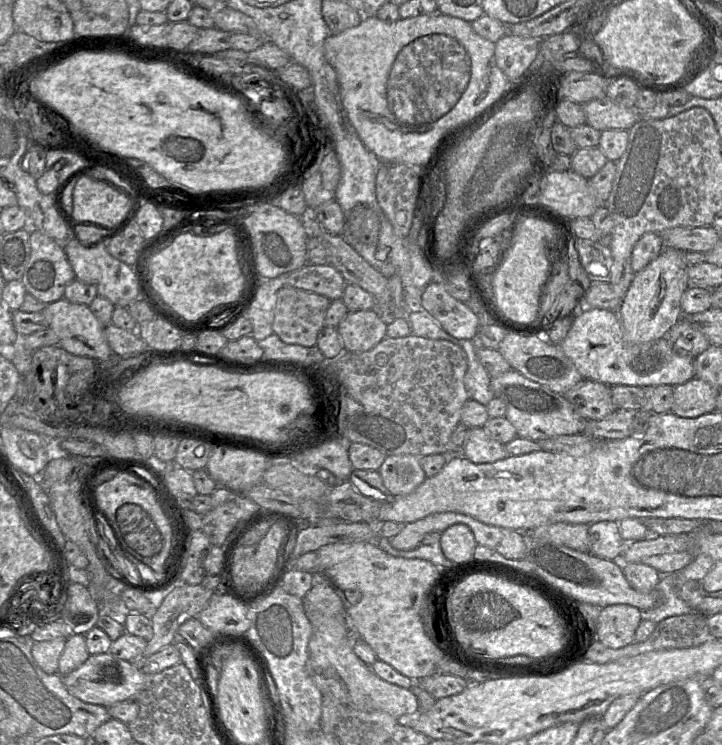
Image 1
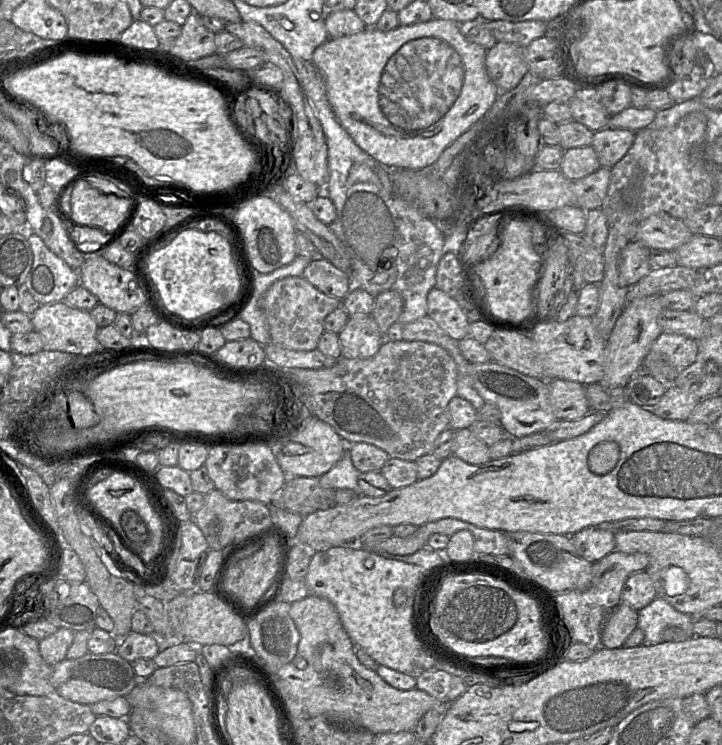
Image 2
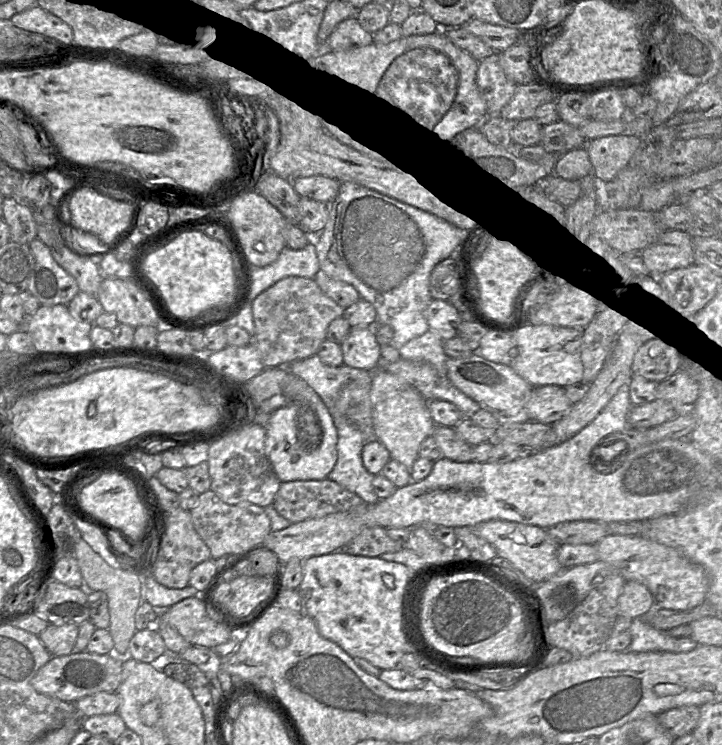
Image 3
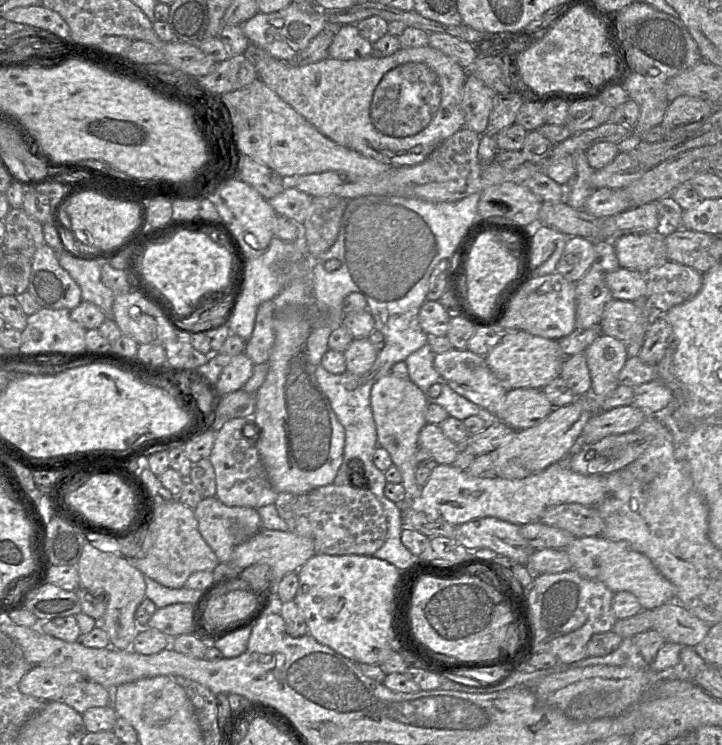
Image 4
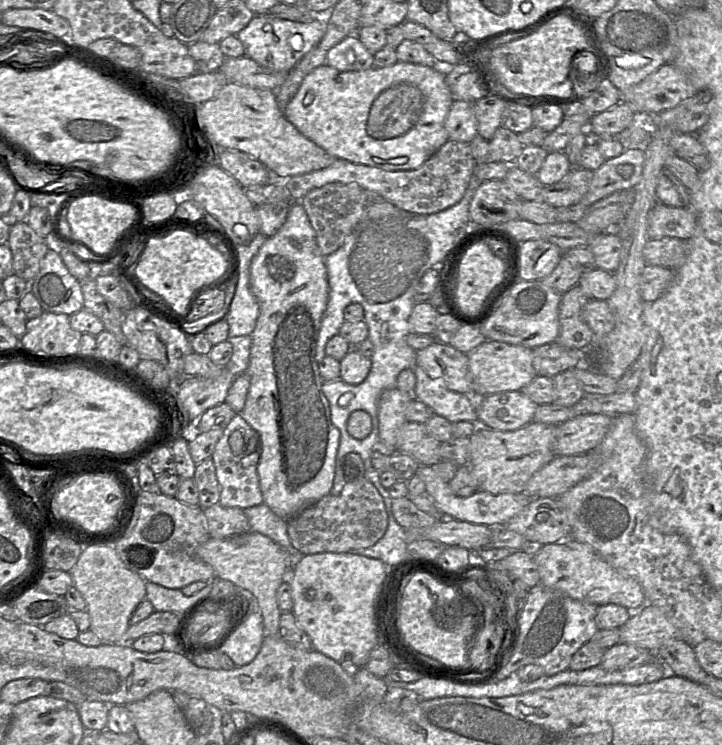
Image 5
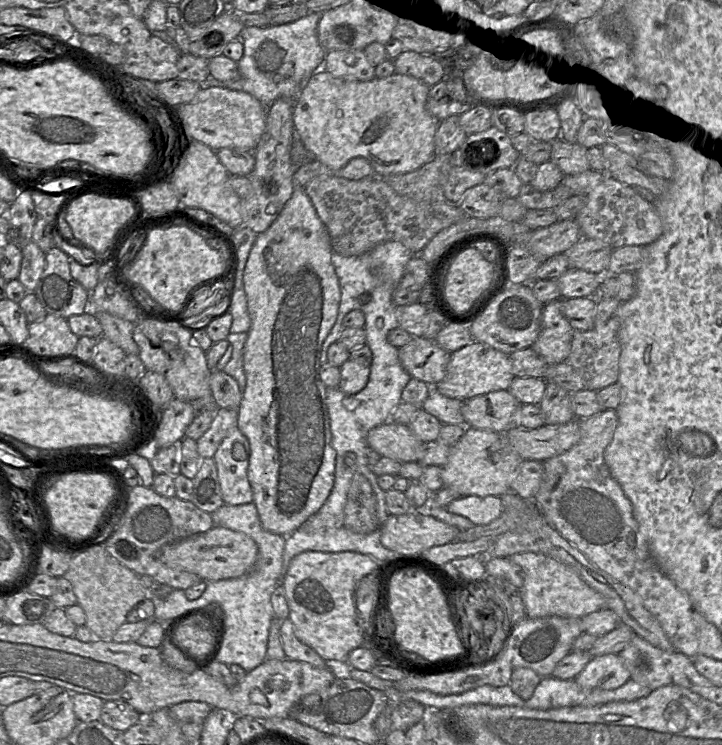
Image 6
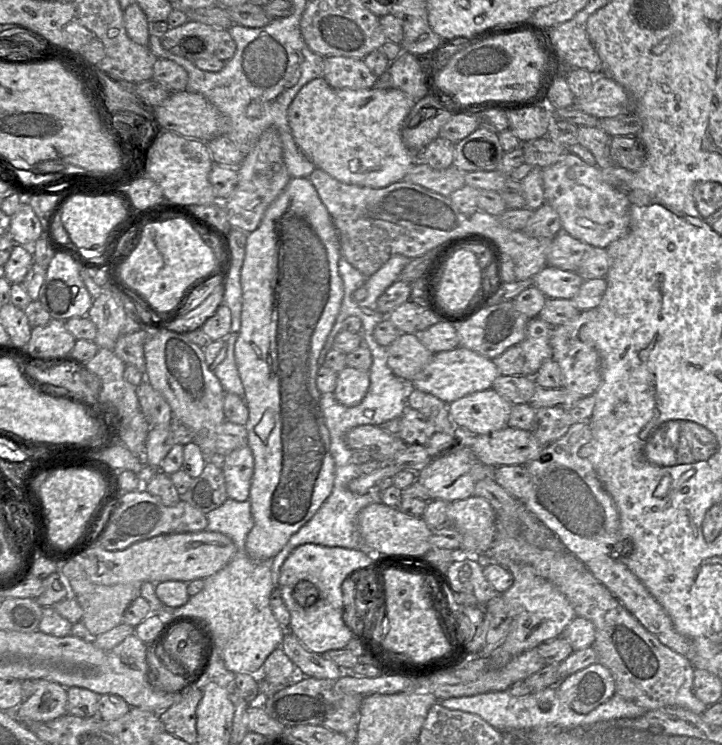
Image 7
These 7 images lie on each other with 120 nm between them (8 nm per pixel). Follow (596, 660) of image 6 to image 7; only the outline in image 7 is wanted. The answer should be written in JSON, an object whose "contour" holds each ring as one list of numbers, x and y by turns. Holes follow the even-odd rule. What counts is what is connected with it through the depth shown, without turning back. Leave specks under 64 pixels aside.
{"contour":[[594,663,562,679,556,686,560,699,579,714,587,714,615,694,615,682,605,666]]}

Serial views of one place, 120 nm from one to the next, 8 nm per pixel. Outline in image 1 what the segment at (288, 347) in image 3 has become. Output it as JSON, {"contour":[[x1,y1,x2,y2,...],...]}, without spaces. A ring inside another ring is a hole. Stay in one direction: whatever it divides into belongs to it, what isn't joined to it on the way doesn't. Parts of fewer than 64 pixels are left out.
{"contour":[[284,286,277,292,273,332,288,344,311,347,317,344,318,334,325,326,324,319,331,300,320,294,292,286]]}

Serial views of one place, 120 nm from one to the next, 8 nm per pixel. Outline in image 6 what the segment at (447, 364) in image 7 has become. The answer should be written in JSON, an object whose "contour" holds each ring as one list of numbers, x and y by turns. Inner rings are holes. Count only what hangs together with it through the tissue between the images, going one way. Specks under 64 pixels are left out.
{"contour":[[474,341,450,354,445,377,433,387,446,397,467,400,492,391,507,390,514,378,509,354]]}

